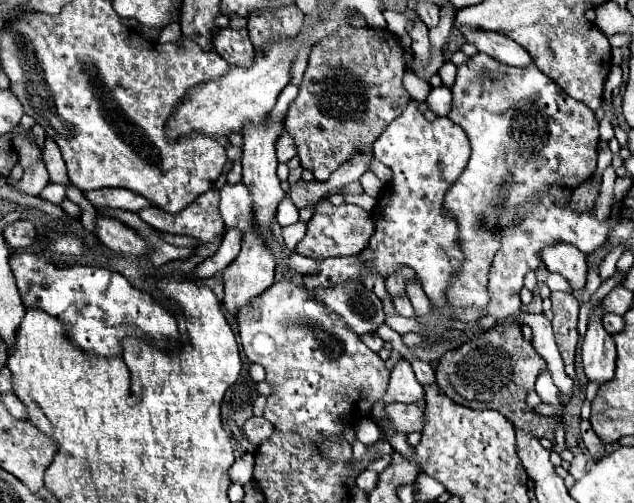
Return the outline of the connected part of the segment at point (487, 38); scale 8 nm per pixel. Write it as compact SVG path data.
M460 30L466 42L474 44L478 52L484 52L508 66L526 66L532 62L532 56L508 36L486 30Z

